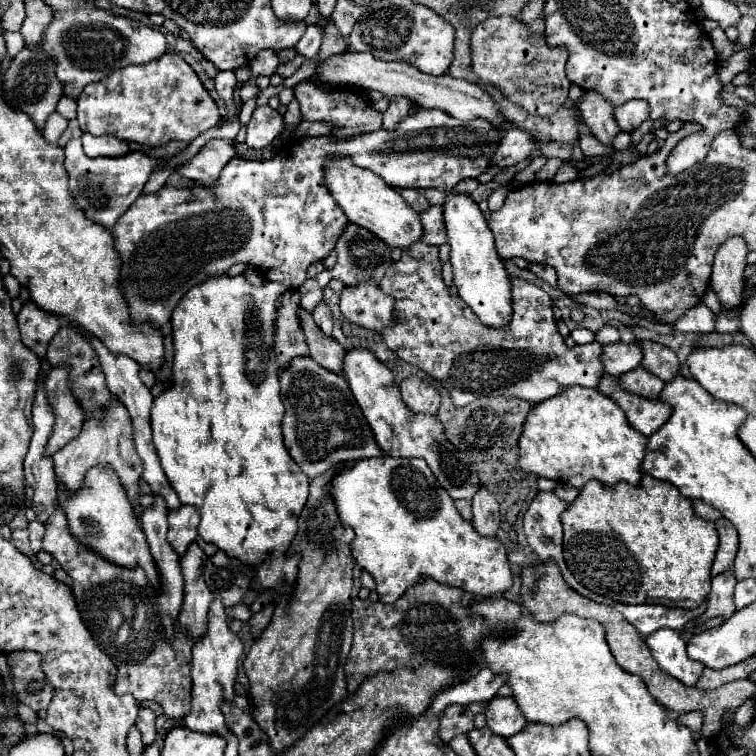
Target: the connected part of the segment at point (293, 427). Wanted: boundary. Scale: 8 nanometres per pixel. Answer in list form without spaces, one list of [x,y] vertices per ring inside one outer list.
[[[294,358],[292,364],[280,372],[280,386],[286,406],[282,422],[284,444],[306,476],[316,478],[344,460],[382,456],[344,376],[320,368],[312,358]]]

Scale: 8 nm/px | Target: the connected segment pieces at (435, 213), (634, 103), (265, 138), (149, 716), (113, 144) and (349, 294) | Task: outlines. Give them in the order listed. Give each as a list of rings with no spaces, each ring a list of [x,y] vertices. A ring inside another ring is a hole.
[[[430,206],[426,212],[420,214],[424,224],[424,242],[432,246],[446,244],[446,232],[444,232],[444,212],[442,206]]]
[[[630,100],[622,104],[620,108],[614,108],[616,124],[620,124],[620,132],[632,132],[636,130],[650,114],[648,102],[644,100]]]
[[[270,106],[254,110],[250,124],[246,126],[246,144],[250,148],[266,148],[284,130],[284,118]]]
[[[140,708],[138,718],[136,718],[136,726],[142,734],[144,746],[150,746],[156,740],[156,714],[150,708]]]
[[[82,134],[82,146],[84,152],[92,158],[98,156],[122,156],[128,152],[128,142],[116,140],[114,136],[90,136],[90,134]]]
[[[364,280],[364,284],[354,284],[354,286],[344,288],[344,292],[340,294],[340,310],[342,310],[346,320],[350,320],[352,324],[358,324],[362,328],[368,328],[376,334],[380,334],[384,328],[396,324],[392,296],[384,294],[380,290],[380,284],[372,284],[372,282],[366,282],[366,280]]]

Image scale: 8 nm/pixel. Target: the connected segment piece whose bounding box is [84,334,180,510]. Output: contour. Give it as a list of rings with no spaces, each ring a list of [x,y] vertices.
[[[84,334],[84,338],[90,340],[90,344],[94,346],[96,354],[98,354],[98,358],[100,358],[100,364],[102,364],[102,370],[104,370],[104,374],[106,374],[106,382],[108,382],[110,392],[122,402],[122,406],[124,406],[124,408],[128,410],[128,414],[130,414],[132,432],[134,432],[134,446],[136,446],[136,452],[138,452],[140,460],[142,460],[142,464],[144,464],[144,474],[142,474],[142,478],[150,484],[150,488],[152,488],[154,494],[158,494],[158,496],[164,498],[168,510],[178,508],[178,506],[180,506],[180,500],[178,500],[176,492],[172,492],[172,486],[168,484],[168,478],[164,476],[164,470],[160,468],[160,458],[156,456],[156,448],[154,448],[154,444],[152,444],[150,408],[152,408],[152,400],[154,400],[154,398],[152,398],[150,390],[148,390],[148,388],[142,384],[142,380],[138,378],[138,372],[140,372],[138,362],[132,360],[132,358],[128,358],[128,356],[114,356],[114,354],[110,354],[110,350],[108,350],[98,338],[94,338],[94,336]]]

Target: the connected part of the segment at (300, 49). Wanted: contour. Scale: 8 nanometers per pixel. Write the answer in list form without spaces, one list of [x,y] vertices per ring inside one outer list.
[[[310,24],[310,26],[306,28],[306,34],[302,36],[302,40],[296,44],[296,52],[298,52],[300,56],[304,56],[306,60],[312,60],[312,58],[318,54],[318,50],[320,50],[322,36],[324,36],[324,34],[322,34],[320,26]]]

